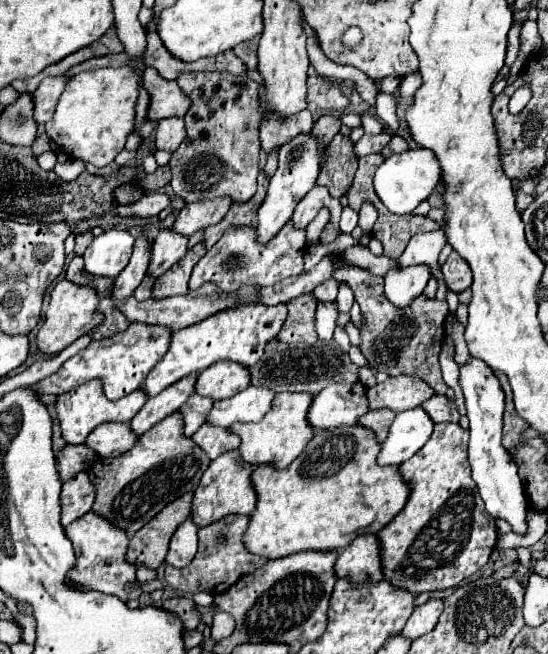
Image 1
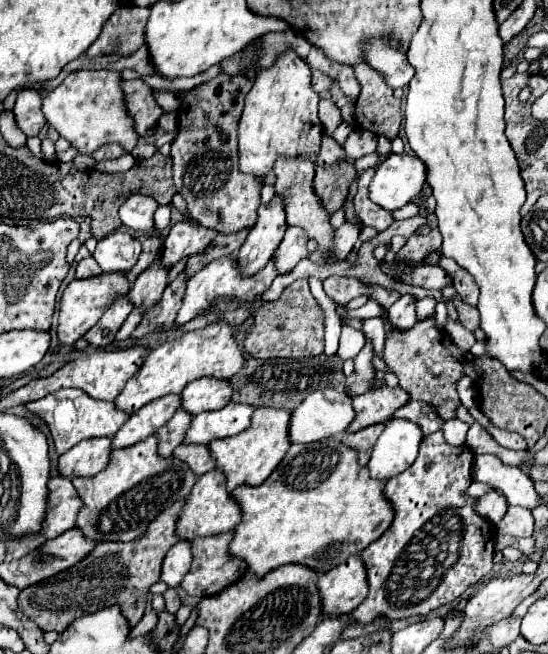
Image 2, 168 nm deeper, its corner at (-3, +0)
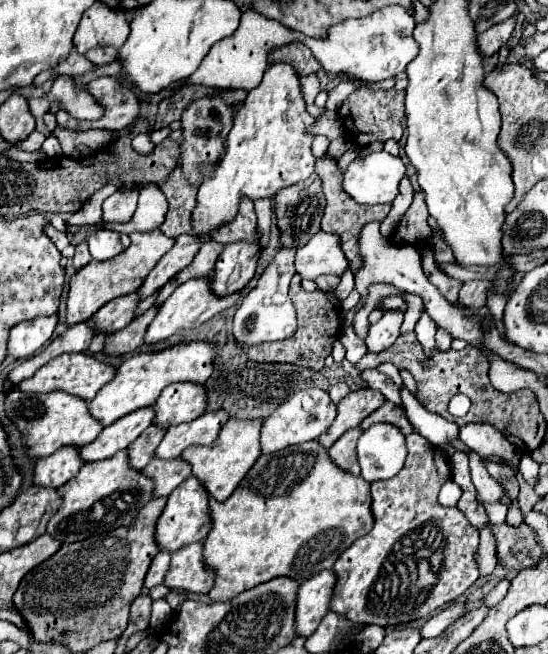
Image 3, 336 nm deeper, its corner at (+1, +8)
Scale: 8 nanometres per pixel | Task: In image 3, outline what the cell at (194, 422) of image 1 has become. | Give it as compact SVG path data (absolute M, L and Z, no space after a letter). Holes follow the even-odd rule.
M149 425L147 431L129 445L129 465L135 469L143 469L153 459L153 451L157 449L157 443L161 443L163 435L163 427Z

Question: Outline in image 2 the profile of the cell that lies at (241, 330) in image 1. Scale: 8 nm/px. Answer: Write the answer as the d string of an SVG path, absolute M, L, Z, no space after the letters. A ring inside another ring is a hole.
M213 323L203 331L189 331L173 341L165 341L157 349L153 349L141 369L127 381L125 389L113 401L117 409L133 415L143 405L165 397L169 393L181 393L183 387L201 377L215 379L231 379L243 367L243 351L235 343L235 327L227 323Z

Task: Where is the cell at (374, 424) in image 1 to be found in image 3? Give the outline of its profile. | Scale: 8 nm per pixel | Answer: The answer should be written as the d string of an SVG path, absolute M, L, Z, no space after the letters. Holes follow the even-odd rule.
M355 427L355 429L349 429L345 431L345 435L341 435L341 439L337 439L331 449L329 449L329 455L331 459L345 471L353 473L353 475L359 475L359 463L357 463L357 453L355 453L355 445L357 445L357 439L361 437L361 427Z

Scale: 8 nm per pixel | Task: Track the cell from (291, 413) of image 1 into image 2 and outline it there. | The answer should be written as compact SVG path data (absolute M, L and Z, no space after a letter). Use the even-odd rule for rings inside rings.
M267 407L255 409L255 413L251 415L251 425L245 431L229 439L217 439L207 445L211 455L215 457L215 469L219 469L225 475L229 493L239 485L251 485L251 487L259 485L269 477L273 467L277 467L285 451L291 447L287 437L289 415L291 411L285 409L267 409Z

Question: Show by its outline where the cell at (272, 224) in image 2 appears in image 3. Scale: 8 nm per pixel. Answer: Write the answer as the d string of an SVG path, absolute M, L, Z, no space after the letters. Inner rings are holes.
M257 231L257 243L231 243L225 245L217 259L211 287L217 295L229 295L243 289L253 277L261 255L261 233Z

